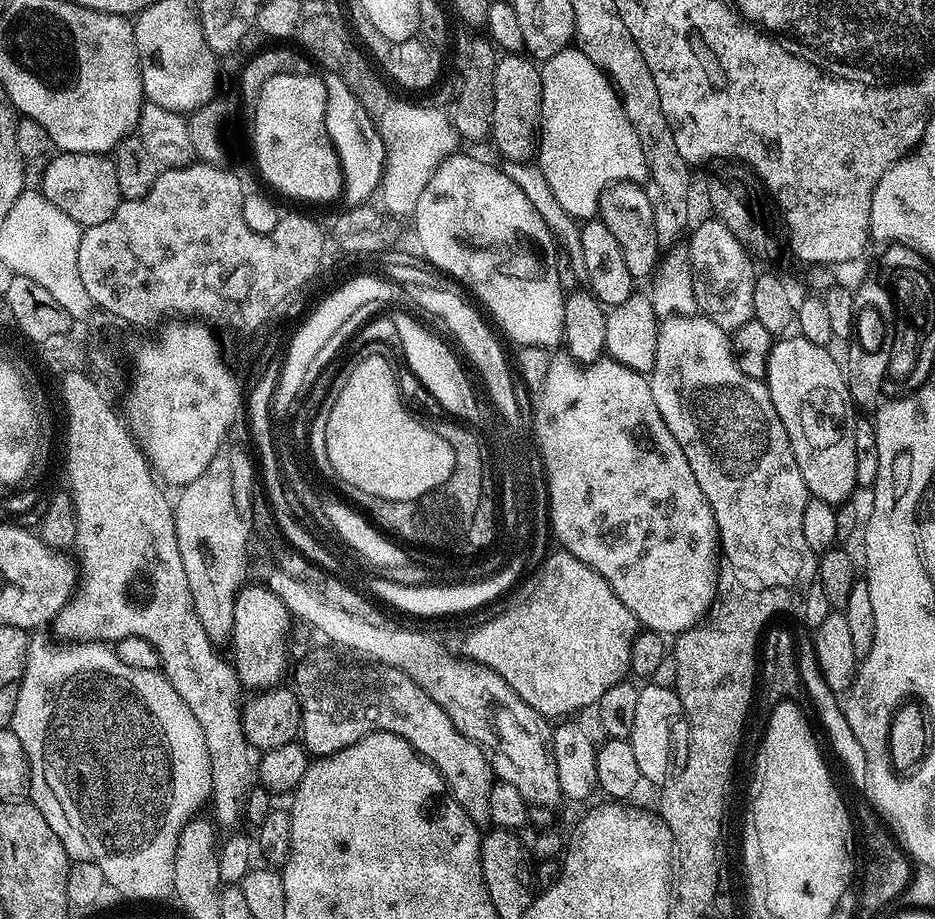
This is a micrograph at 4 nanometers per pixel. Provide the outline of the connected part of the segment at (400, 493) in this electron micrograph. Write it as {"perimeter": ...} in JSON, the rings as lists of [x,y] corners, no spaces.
{"perimeter":[[[364,355],[350,370],[350,378],[346,378],[346,386],[342,386],[328,415],[325,444],[329,462],[341,481],[367,494],[398,500],[418,499],[450,478],[454,470],[455,450],[435,433],[432,426],[424,425],[408,413],[407,406],[400,401],[400,384],[396,381],[391,362],[384,356]]]}

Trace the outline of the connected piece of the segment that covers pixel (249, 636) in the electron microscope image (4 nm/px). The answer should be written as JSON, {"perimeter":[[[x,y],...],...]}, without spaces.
{"perimeter":[[[259,582],[250,584],[240,588],[236,595],[230,645],[236,651],[234,667],[241,685],[248,690],[263,690],[283,681],[280,679],[284,676],[284,663],[288,660],[284,643],[288,640],[288,627],[294,624],[294,617],[277,594]]]}

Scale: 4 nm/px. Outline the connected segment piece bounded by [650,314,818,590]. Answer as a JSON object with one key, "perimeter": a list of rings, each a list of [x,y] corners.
{"perimeter":[[[702,315],[675,316],[659,321],[660,326],[660,347],[656,350],[656,361],[654,370],[650,374],[652,393],[654,394],[654,406],[658,406],[658,414],[662,414],[662,422],[674,434],[678,446],[682,446],[682,454],[686,454],[686,462],[690,462],[690,470],[694,470],[694,478],[698,486],[702,486],[702,494],[714,514],[716,523],[716,535],[719,547],[722,549],[722,556],[729,560],[736,568],[749,572],[753,581],[764,586],[777,584],[789,590],[796,590],[796,587],[807,585],[817,575],[818,554],[806,546],[806,538],[802,534],[802,510],[806,508],[806,502],[810,499],[810,493],[806,482],[802,478],[802,470],[798,470],[798,462],[794,462],[794,450],[790,446],[790,438],[782,426],[782,418],[778,418],[778,410],[774,410],[774,402],[770,402],[768,386],[764,380],[746,378],[742,370],[738,370],[736,359],[732,353],[732,341],[729,333],[722,330],[710,318]]]}

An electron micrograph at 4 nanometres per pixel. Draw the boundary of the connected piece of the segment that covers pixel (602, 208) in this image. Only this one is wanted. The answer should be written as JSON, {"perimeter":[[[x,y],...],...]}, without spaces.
{"perimeter":[[[611,184],[605,188],[598,201],[598,218],[610,229],[610,234],[614,234],[618,246],[622,246],[622,258],[633,281],[647,281],[661,263],[662,250],[654,234],[654,210],[650,210],[650,198],[643,187],[638,184]]]}

